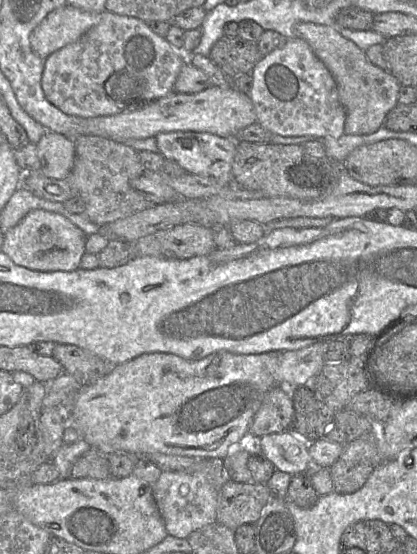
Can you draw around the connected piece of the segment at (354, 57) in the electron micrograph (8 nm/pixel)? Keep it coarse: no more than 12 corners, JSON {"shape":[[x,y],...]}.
{"shape":[[302,22],[332,74],[344,133],[372,134],[401,84],[334,26]]}

